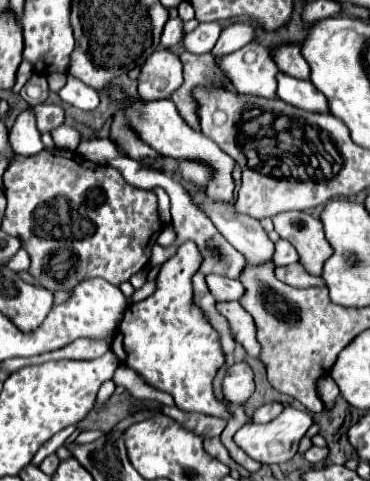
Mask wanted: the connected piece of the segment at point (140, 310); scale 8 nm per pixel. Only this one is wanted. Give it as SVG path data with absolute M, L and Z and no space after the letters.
M187 241L187 243L179 245L175 255L169 257L159 269L155 293L149 295L147 299L143 299L139 303L131 303L127 307L125 317L119 325L119 335L115 335L111 349L113 349L115 357L119 359L119 363L133 369L147 385L151 385L159 391L167 391L175 399L175 405L181 411L189 411L189 413L193 411L193 413L223 417L227 421L227 419L231 419L229 403L219 401L215 397L215 391L213 391L213 379L215 379L217 371L225 365L221 339L219 339L217 329L209 323L203 309L193 303L191 277L195 275L199 265L201 265L201 253L199 253L197 245L193 241Z

